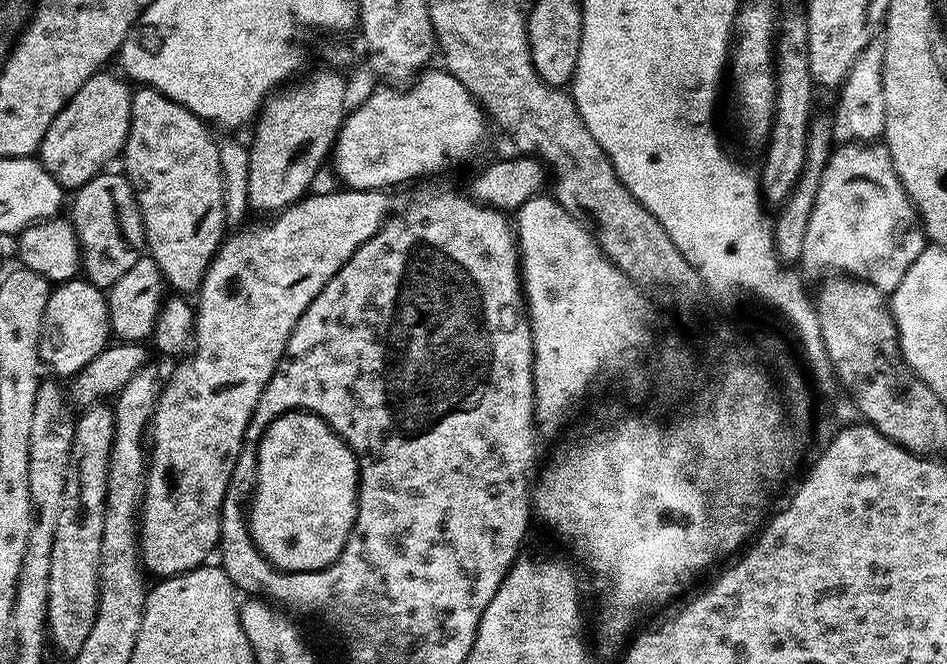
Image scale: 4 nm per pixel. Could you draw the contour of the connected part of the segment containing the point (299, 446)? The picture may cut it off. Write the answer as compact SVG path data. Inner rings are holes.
M303 409L284 412L259 437L258 484L248 508L252 540L276 568L316 572L328 568L345 548L356 524L359 468L348 444L320 416Z

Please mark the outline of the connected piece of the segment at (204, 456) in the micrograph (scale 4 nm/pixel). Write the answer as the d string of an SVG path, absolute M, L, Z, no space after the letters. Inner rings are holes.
M348 188L343 191L335 190L328 194L305 195L303 200L298 200L290 207L283 208L281 212L275 213L271 218L261 219L264 220L261 224L252 224L249 228L234 233L233 236L231 233L220 245L220 248L216 251L216 257L212 259L206 270L204 281L200 283L198 293L200 301L195 301L194 304L195 333L194 347L191 349L191 352L193 351L192 356L185 355L180 361L185 360L173 370L172 377L168 381L166 379L163 381L160 397L156 399L156 412L152 416L150 425L150 459L146 464L144 494L138 513L138 539L143 567L151 575L153 572L156 578L176 576L192 571L203 565L209 559L207 556L211 552L213 555L217 551L220 543L222 506L226 494L230 491L231 484L228 483L232 480L232 471L236 468L236 459L240 456L240 447L244 444L244 436L249 435L248 423L258 406L258 398L262 394L262 390L270 382L274 370L284 356L288 339L298 322L298 318L302 318L302 314L308 309L310 302L314 302L314 298L318 298L322 286L326 286L326 282L330 282L330 278L334 278L334 274L338 274L338 270L342 270L342 266L351 258L354 250L358 250L358 246L362 246L362 242L374 238L374 234L378 234L378 230L387 222L388 217L393 215L394 207L392 208L392 200L388 197L391 195L387 191L367 192L357 188Z

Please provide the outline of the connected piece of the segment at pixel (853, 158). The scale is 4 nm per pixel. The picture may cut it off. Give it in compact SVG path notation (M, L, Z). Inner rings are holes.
M876 142L847 143L841 148L839 145L828 158L818 186L818 194L814 198L814 210L810 210L806 242L802 242L802 254L798 264L803 275L808 278L840 273L865 280L867 284L873 284L879 292L891 294L898 282L902 282L906 270L910 270L914 258L924 252L924 230L916 209L909 206L910 201L904 195L904 187L894 170L894 162L887 147Z

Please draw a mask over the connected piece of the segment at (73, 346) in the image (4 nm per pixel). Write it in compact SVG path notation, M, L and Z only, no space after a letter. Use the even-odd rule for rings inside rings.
M77 278L57 283L53 287L46 302L40 347L45 357L53 356L56 359L57 377L75 377L103 348L109 347L111 336L108 297L98 286L86 278Z

